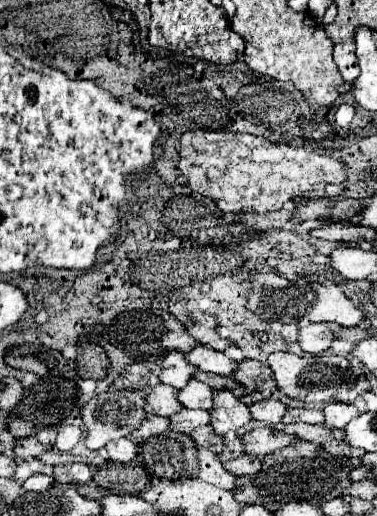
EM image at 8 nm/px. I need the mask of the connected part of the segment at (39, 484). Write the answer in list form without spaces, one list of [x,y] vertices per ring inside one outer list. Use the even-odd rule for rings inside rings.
[[[38,473],[38,475],[32,475],[32,477],[28,477],[28,479],[24,481],[24,485],[22,485],[22,487],[24,487],[26,491],[41,493],[47,490],[50,485],[54,485],[54,477],[52,477],[52,475]]]

